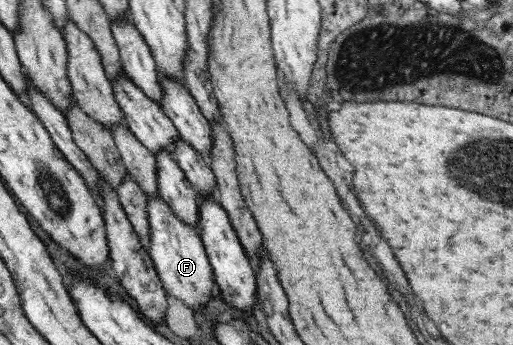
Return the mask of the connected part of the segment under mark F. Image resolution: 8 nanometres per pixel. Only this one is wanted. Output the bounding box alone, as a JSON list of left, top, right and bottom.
[147,196,216,312]

